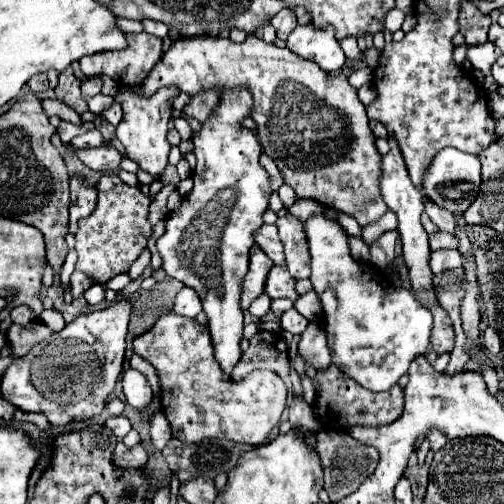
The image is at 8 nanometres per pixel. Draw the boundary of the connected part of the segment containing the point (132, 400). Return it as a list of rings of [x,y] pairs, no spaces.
[[[128,368],[122,374],[122,388],[124,388],[126,402],[138,410],[144,408],[144,404],[148,404],[148,400],[152,400],[152,390],[150,390],[146,376],[134,368]]]

